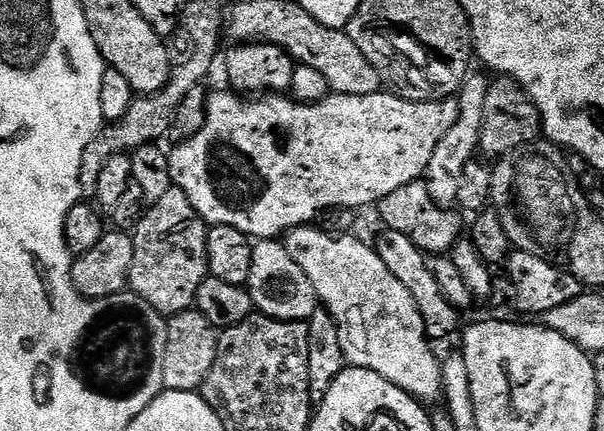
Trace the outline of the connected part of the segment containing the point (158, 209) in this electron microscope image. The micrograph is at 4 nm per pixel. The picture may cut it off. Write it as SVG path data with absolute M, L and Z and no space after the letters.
M171 186L160 201L149 204L138 228L132 233L134 252L129 290L144 297L152 309L167 317L195 306L198 290L208 277L206 233L208 224L196 213L181 189Z

